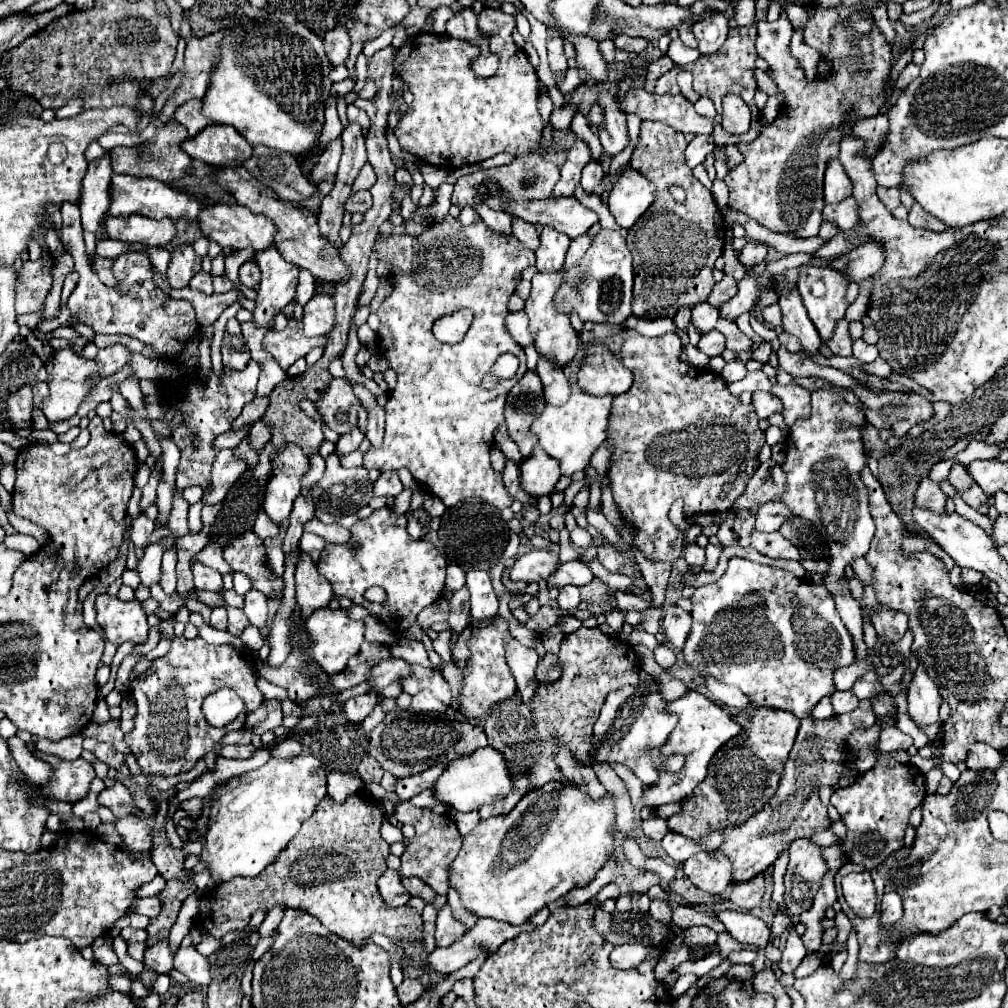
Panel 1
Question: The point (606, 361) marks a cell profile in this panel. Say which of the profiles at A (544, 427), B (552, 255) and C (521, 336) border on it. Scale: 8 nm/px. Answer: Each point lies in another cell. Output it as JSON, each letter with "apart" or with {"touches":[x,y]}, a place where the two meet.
{"A":{"touches":[594,395]},"B":"apart","C":"apart"}

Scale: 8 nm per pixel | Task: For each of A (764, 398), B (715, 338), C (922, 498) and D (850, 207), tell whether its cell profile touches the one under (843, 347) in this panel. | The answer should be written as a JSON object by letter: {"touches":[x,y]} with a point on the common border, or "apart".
{"A":"apart","B":"apart","C":"apart","D":"apart"}

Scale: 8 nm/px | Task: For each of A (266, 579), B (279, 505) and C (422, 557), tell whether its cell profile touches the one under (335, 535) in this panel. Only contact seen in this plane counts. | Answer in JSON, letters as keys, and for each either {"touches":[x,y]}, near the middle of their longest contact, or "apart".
{"A":"apart","B":"apart","C":{"touches":[341,543]}}

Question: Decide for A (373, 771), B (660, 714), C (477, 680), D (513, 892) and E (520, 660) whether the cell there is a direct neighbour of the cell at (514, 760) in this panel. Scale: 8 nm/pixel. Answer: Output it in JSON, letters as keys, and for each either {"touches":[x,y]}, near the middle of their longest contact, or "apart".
{"A":"apart","B":{"touches":[599,715]},"C":{"touches":[499,702]},"D":{"touches":[557,780]},"E":{"touches":[533,697]}}

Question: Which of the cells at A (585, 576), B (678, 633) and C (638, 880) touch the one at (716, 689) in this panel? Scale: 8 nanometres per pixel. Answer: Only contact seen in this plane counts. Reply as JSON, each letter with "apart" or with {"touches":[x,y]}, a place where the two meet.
{"A":"apart","B":"apart","C":"apart"}

